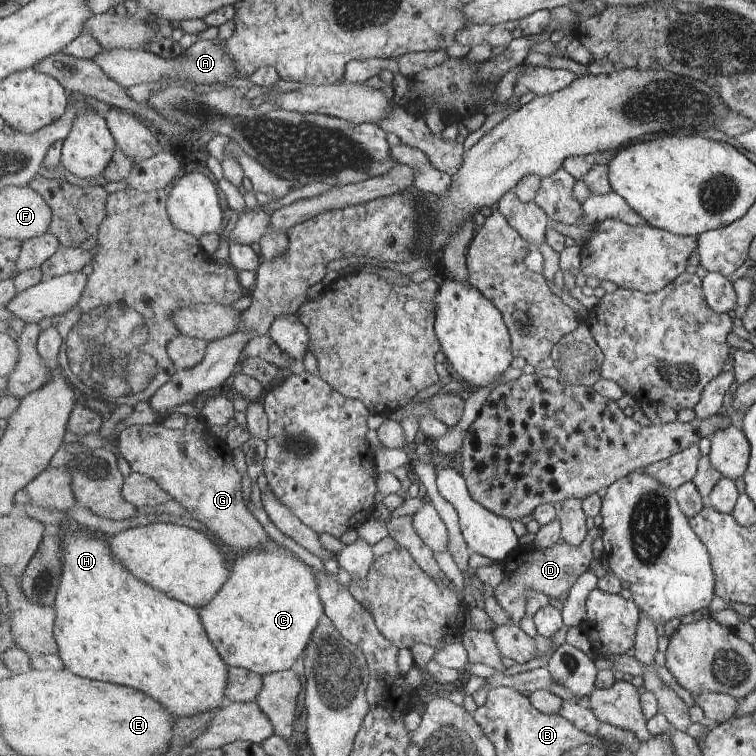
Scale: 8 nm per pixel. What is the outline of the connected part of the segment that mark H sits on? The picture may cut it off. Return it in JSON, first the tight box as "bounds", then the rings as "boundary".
{"bounds":[55,531,229,716],"boundary":[[[79,531],[66,535],[64,573],[56,602],[55,638],[59,656],[67,669],[85,678],[109,681],[145,690],[157,698],[173,716],[197,716],[220,710],[228,704],[229,666],[209,638],[200,611],[135,578],[109,548],[107,536],[91,538],[93,532]]]}

